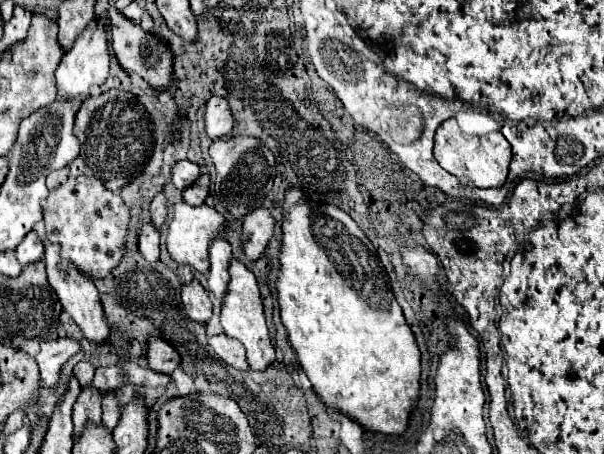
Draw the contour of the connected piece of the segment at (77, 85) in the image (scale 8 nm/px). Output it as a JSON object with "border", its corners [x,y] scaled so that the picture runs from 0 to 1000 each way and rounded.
{"border":[[[154,44],[141,66],[124,84],[118,106],[104,119],[101,141],[91,159],[98,216],[144,216],[154,203],[154,185],[171,185],[180,163],[180,84],[174,70],[174,48]]]}

